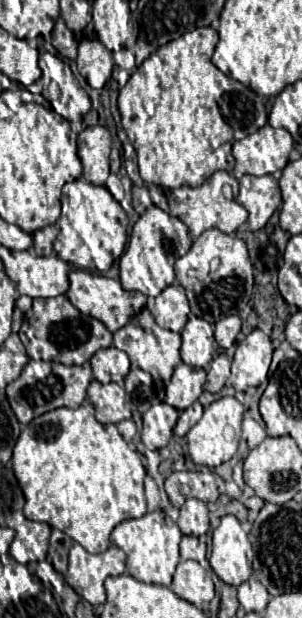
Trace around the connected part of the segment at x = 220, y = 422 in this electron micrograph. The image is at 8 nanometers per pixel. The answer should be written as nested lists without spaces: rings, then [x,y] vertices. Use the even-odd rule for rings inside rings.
[[[220,398],[216,402],[212,402],[208,408],[204,408],[204,416],[202,420],[190,428],[190,432],[186,434],[188,440],[188,452],[190,458],[194,460],[194,464],[200,466],[208,466],[208,468],[216,468],[224,462],[228,462],[236,450],[238,450],[238,440],[240,440],[240,424],[242,424],[242,404],[232,398]]]

